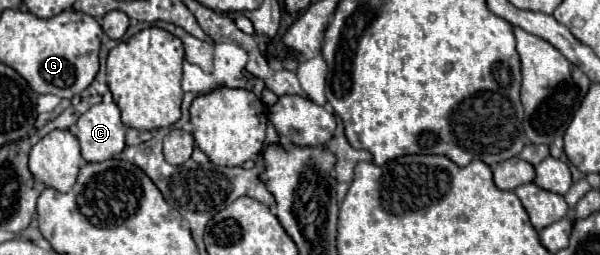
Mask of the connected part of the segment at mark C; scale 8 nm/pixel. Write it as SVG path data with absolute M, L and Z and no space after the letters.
M110 91L102 97L102 102L92 106L78 118L78 134L82 148L82 158L86 162L104 162L124 150L126 126L120 118L120 108L113 102Z

